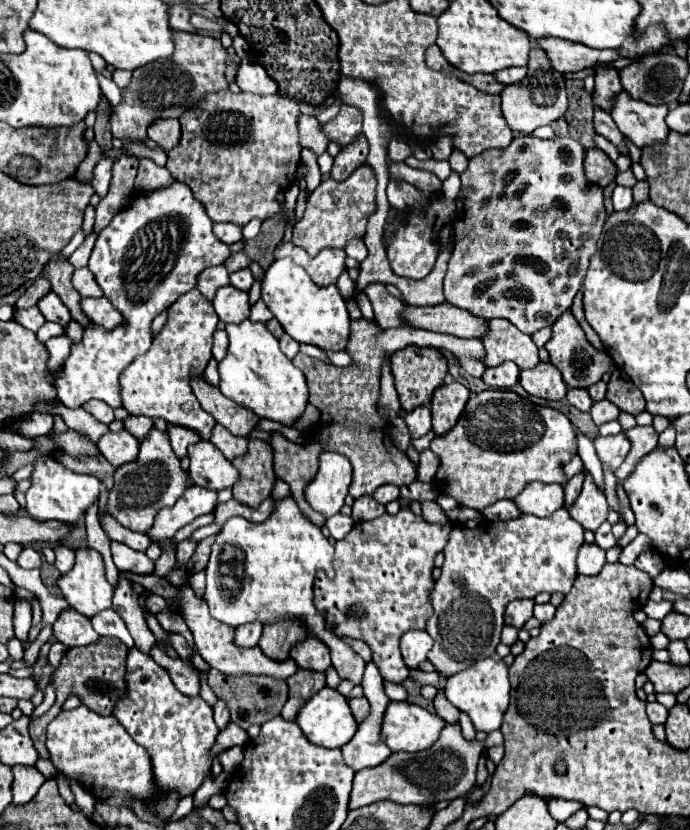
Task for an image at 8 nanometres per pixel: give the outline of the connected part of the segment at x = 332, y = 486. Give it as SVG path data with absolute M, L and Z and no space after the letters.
M323 453L315 479L305 487L307 503L325 517L341 511L351 483L351 463L337 453Z

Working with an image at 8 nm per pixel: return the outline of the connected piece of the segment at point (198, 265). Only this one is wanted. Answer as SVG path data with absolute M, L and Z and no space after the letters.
M173 181L167 187L159 187L153 191L135 191L131 197L131 203L121 209L113 221L97 235L95 247L89 257L89 271L95 275L97 285L107 291L107 299L113 303L113 307L123 315L123 325L117 325L115 329L107 331L101 325L87 325L83 329L83 339L71 343L71 353L63 361L63 365L55 371L55 387L59 401L69 407L77 409L83 403L91 399L101 399L113 409L121 407L121 385L119 377L133 363L135 357L145 353L151 345L151 321L155 315L159 315L163 309L167 309L173 301L177 301L181 295L191 291L195 287L195 279L199 271L205 267L221 265L231 253L225 243L221 243L213 231L213 221L205 213L205 207L201 201L195 199L193 191L181 183Z

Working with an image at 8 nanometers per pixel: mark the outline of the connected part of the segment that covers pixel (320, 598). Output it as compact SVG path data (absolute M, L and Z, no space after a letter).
M401 507L397 515L381 515L373 521L355 523L351 533L335 543L335 559L333 571L317 571L315 577L315 607L319 615L325 619L325 629L337 637L351 637L365 641L373 651L373 663L381 671L383 679L401 683L409 677L409 669L401 659L399 639L409 629L425 629L427 619L433 615L431 591L435 587L435 579L431 575L435 567L435 555L445 547L449 539L451 525L431 525L417 517L409 507Z

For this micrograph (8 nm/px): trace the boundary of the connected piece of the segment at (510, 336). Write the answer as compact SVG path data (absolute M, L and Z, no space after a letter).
M491 319L489 335L485 335L485 363L495 367L503 361L515 361L521 369L535 367L540 362L538 347L529 335L517 331L507 319Z

